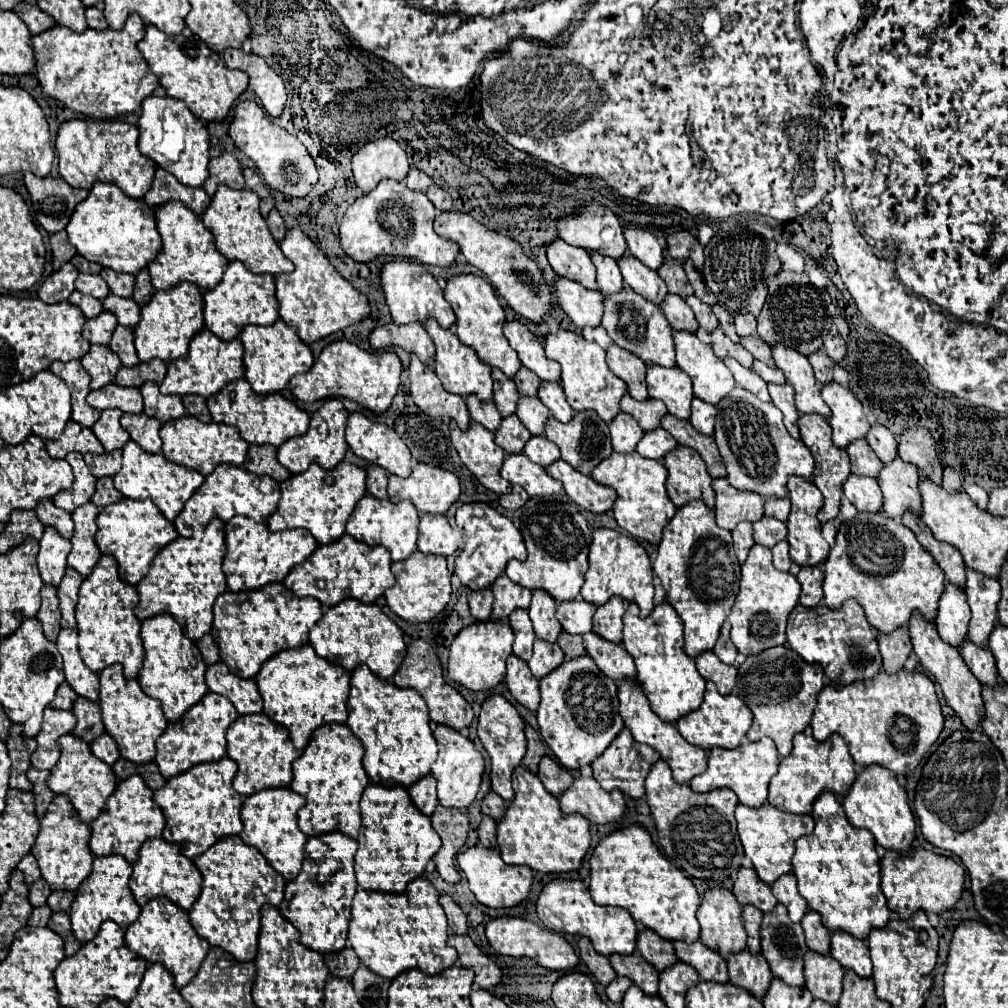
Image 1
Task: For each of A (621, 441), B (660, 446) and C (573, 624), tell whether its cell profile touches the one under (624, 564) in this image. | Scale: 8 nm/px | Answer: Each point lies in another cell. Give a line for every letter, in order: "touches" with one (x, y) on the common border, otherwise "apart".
A: apart
B: apart
C: touches (587, 602)

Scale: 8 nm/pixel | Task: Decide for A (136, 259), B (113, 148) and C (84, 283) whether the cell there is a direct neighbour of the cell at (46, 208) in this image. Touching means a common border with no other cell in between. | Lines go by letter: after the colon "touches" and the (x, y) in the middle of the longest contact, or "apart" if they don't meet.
A: touches (75, 209)
B: touches (72, 186)
C: apart

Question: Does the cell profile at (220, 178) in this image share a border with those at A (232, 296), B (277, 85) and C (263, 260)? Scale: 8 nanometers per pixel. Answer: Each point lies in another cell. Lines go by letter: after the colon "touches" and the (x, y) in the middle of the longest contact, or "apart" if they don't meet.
A: apart
B: apart
C: touches (227, 186)

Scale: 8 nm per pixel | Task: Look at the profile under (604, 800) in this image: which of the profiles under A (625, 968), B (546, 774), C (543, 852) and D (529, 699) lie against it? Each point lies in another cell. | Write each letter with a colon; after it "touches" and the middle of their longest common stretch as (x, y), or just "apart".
A: apart
B: touches (566, 789)
C: touches (573, 814)
D: apart

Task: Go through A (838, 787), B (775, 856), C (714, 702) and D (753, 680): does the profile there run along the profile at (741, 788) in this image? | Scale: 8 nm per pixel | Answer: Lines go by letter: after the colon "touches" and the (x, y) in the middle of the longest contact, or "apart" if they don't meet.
A: touches (770, 780)
B: touches (752, 807)
C: touches (726, 749)
D: touches (766, 737)

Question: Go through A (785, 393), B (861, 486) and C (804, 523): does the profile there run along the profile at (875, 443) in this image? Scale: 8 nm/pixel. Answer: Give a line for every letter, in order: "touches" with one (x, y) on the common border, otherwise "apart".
A: apart
B: apart
C: apart

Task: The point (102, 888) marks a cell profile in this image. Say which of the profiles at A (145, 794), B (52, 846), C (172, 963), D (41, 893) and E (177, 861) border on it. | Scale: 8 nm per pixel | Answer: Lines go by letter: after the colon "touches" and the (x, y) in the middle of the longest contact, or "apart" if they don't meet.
A: touches (115, 854)
B: touches (86, 875)
C: touches (135, 920)
D: apart
E: touches (130, 887)

